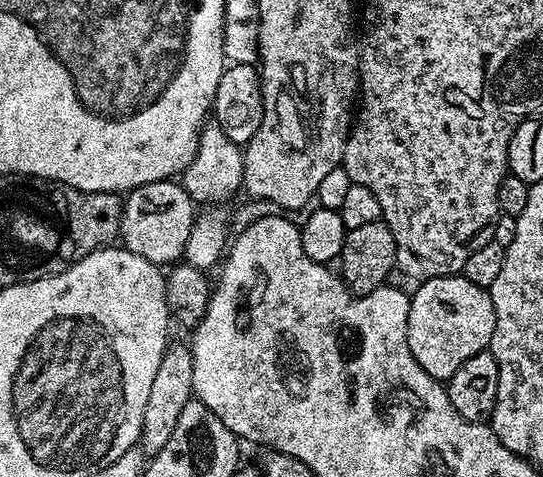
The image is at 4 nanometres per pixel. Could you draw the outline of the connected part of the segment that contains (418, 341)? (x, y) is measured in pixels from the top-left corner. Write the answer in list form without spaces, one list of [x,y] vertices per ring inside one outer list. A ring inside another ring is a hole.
[[[455,275],[452,277],[428,277],[421,282],[418,290],[413,290],[408,311],[408,347],[412,347],[412,355],[432,379],[443,383],[449,382],[460,366],[472,355],[480,355],[490,348],[492,331],[496,331],[496,307],[490,298],[489,289],[476,287],[466,277]]]

